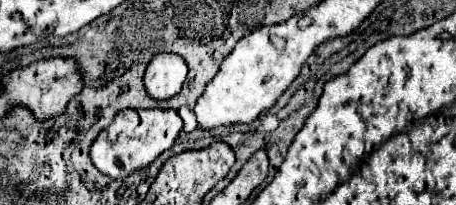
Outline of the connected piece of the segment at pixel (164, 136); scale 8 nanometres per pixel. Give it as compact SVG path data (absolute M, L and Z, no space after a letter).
M124 110L116 114L114 122L106 130L98 134L90 148L90 156L102 174L110 178L126 178L132 172L146 168L162 152L172 148L180 130L182 120L178 118L176 110Z

